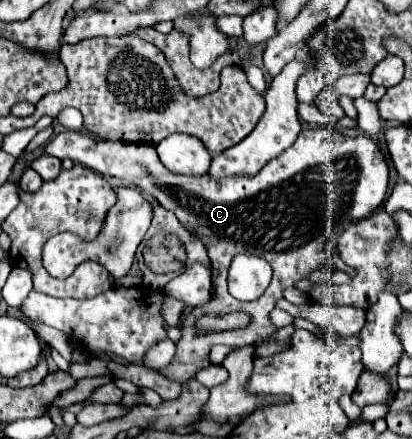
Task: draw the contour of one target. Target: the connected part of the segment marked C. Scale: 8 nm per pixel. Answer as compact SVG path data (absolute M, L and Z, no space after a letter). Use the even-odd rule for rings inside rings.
M328 128L302 130L296 142L280 156L270 160L254 178L232 176L218 182L210 176L190 178L170 172L160 162L156 146L152 144L100 140L92 138L88 132L60 132L46 144L44 152L60 160L70 158L72 162L78 162L94 172L140 188L146 196L156 198L160 206L174 212L176 218L204 242L214 272L214 296L204 306L192 308L184 314L180 326L182 336L176 342L176 354L172 362L164 370L160 370L162 376L180 384L192 380L198 370L212 366L208 354L214 344L254 346L268 342L272 334L278 332L268 314L274 308L276 300L282 298L284 288L292 286L296 280L302 280L318 266L326 264L326 228L370 216L384 200L388 188L388 166L378 144L368 136L344 138ZM242 252L266 258L274 270L270 288L252 304L240 304L238 300L232 300L226 290L228 264L232 262L234 254ZM236 310L244 310L252 316L248 328L218 332L212 336L196 336L196 332L192 332L196 316L228 314Z

